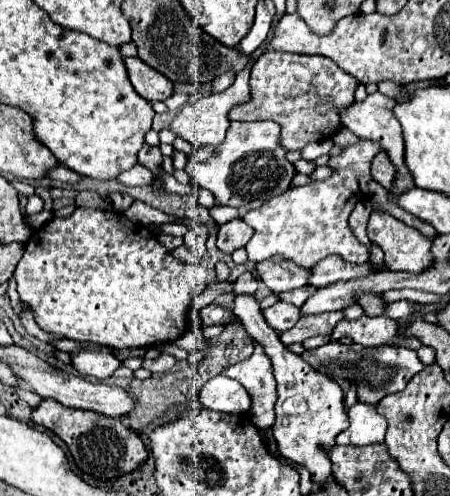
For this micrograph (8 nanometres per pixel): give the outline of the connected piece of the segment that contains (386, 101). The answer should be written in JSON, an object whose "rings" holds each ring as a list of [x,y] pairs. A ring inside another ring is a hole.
{"rings":[[[375,92],[375,94],[369,94],[363,102],[353,102],[353,108],[349,108],[349,112],[343,112],[341,114],[341,122],[343,126],[347,126],[353,134],[357,134],[359,138],[363,140],[375,140],[381,144],[381,148],[389,154],[393,166],[395,166],[395,180],[393,180],[393,186],[389,190],[389,196],[391,198],[399,198],[403,196],[409,188],[413,188],[413,176],[409,176],[409,168],[405,166],[405,152],[403,152],[403,134],[401,134],[401,124],[397,124],[397,118],[393,116],[393,104],[395,100],[393,98],[387,98],[383,96],[381,92]]]}

